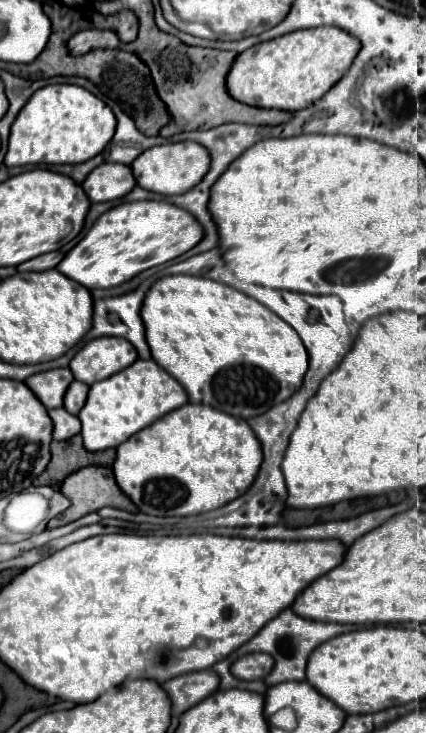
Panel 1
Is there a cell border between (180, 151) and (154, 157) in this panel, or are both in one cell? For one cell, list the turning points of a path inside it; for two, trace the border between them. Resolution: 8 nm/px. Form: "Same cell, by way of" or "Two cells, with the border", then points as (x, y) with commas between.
Same cell, by way of (167, 148)

